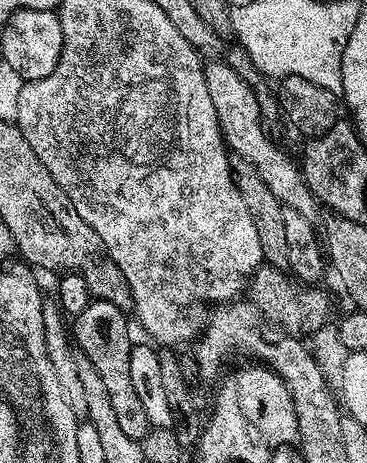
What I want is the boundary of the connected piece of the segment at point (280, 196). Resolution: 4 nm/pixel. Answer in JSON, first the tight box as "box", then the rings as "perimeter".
{"box":[204,62,317,210],"perimeter":[[[207,62],[204,65],[206,87],[209,89],[209,98],[217,112],[219,129],[223,134],[228,149],[239,158],[253,164],[269,192],[282,203],[297,210],[307,204],[315,206],[317,199],[304,179],[303,171],[281,150],[265,132],[261,120],[261,108],[256,94],[247,86],[244,78],[225,62]]]}

